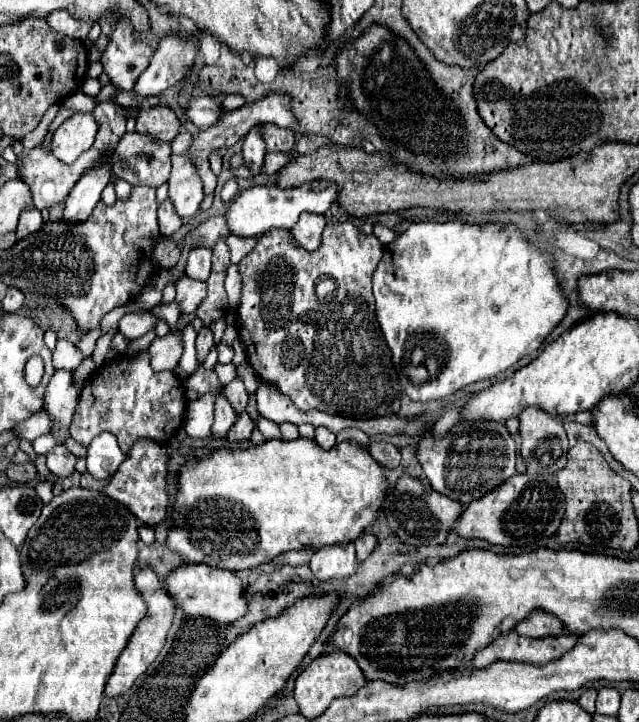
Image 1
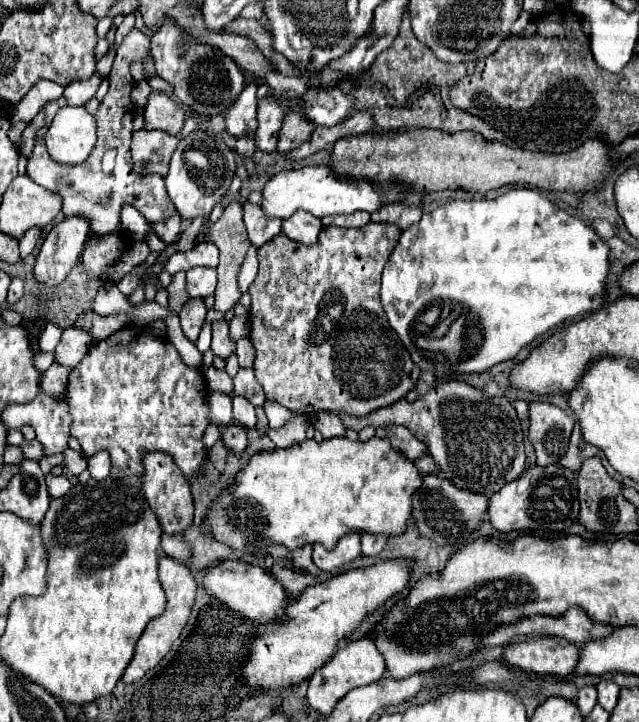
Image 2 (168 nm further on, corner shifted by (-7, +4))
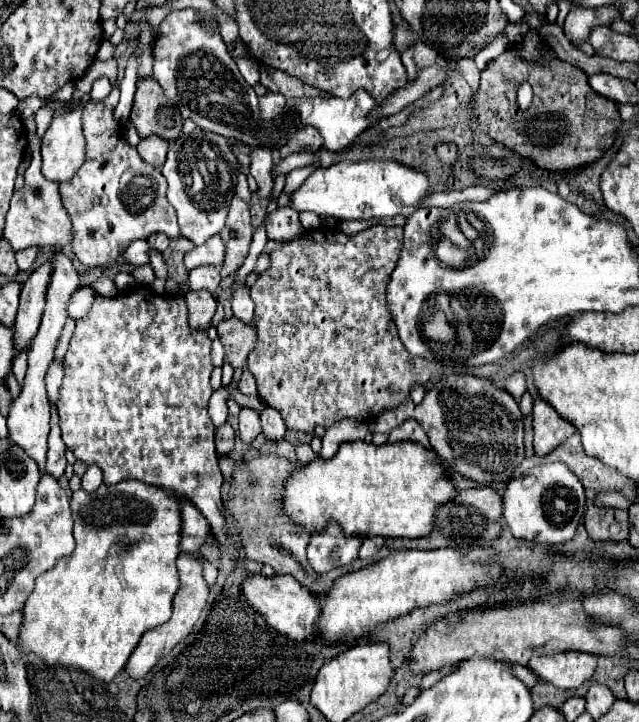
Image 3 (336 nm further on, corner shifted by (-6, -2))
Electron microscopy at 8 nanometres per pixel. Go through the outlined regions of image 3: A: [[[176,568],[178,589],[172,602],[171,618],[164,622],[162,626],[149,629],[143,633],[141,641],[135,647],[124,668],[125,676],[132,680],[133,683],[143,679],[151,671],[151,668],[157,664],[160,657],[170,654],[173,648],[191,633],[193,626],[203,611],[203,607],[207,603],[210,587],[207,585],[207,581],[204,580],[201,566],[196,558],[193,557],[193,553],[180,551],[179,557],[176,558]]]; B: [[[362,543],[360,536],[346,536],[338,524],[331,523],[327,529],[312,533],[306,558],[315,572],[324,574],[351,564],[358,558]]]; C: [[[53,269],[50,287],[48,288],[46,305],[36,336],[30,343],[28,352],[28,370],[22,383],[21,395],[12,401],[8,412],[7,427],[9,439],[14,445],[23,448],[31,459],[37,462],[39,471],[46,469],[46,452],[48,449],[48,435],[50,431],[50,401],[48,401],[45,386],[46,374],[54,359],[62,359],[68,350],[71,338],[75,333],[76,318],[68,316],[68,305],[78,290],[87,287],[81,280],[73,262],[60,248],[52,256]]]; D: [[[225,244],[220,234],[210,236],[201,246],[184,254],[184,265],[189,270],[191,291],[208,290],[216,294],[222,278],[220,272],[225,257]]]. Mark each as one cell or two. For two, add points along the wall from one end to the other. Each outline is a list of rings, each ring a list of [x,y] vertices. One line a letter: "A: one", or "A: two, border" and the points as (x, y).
A: one
B: one
C: two, border (69, 317), (60, 331), (54, 351), (55, 358)
D: two, border (221, 265), (199, 265), (189, 271)

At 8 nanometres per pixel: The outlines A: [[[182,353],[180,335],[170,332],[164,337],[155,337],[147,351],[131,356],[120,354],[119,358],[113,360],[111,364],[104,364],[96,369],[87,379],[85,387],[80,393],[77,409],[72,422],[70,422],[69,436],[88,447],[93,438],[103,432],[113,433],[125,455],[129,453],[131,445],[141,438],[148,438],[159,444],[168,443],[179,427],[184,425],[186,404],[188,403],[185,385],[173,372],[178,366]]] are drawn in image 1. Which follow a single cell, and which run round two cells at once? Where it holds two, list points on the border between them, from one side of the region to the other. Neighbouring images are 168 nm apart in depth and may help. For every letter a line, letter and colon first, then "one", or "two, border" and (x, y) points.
A: two, border (146, 351), (150, 365), (154, 369), (157, 371), (172, 371)

